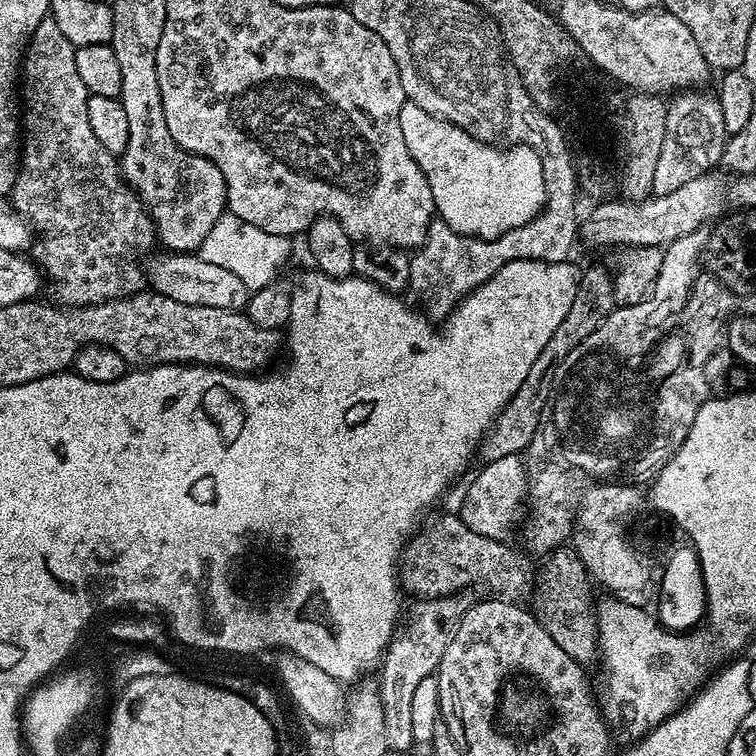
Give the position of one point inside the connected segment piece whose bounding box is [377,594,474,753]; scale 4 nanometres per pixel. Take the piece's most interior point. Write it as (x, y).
(415, 652)

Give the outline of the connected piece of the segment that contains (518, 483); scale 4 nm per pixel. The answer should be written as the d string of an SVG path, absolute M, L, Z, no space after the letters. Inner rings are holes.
M506 454L506 458L489 460L484 469L473 478L460 500L458 515L474 534L482 534L482 538L494 538L507 541L512 531L526 516L528 498L528 475L524 469L523 455Z

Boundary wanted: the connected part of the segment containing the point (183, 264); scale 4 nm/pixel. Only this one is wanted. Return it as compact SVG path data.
M199 254L163 255L153 255L153 260L149 262L148 268L146 267L146 280L151 291L160 292L166 298L174 298L190 306L214 306L218 310L235 312L247 309L250 291L237 274L232 274L225 267L204 261Z

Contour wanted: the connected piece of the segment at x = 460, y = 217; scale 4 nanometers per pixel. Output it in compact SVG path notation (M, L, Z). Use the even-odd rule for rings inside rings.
M407 102L400 111L400 125L406 150L410 150L422 174L426 174L426 182L430 182L430 194L434 194L434 206L439 219L449 224L453 232L479 240L493 240L518 226L526 226L526 222L539 216L544 209L544 162L539 151L527 144L483 144L481 140L472 137L468 129L459 128L456 124L422 110L422 106Z

